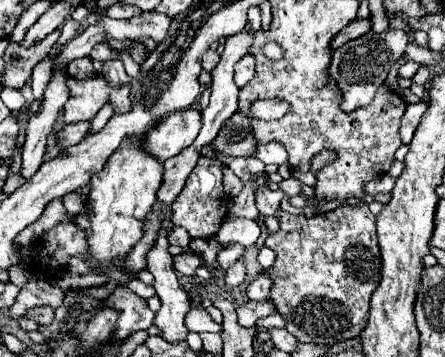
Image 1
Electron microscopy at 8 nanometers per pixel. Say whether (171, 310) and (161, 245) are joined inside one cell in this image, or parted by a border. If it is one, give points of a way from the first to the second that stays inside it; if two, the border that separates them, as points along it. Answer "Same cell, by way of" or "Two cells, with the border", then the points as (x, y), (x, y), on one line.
Same cell, by way of (164, 279)

